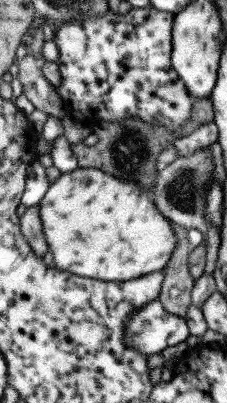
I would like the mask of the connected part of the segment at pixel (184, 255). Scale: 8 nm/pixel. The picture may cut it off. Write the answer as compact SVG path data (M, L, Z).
M170 221L178 236L173 256L166 264L164 281L161 284L160 302L167 313L185 319L191 303L191 293L195 285L188 271L188 258L195 248L187 238L187 230Z

